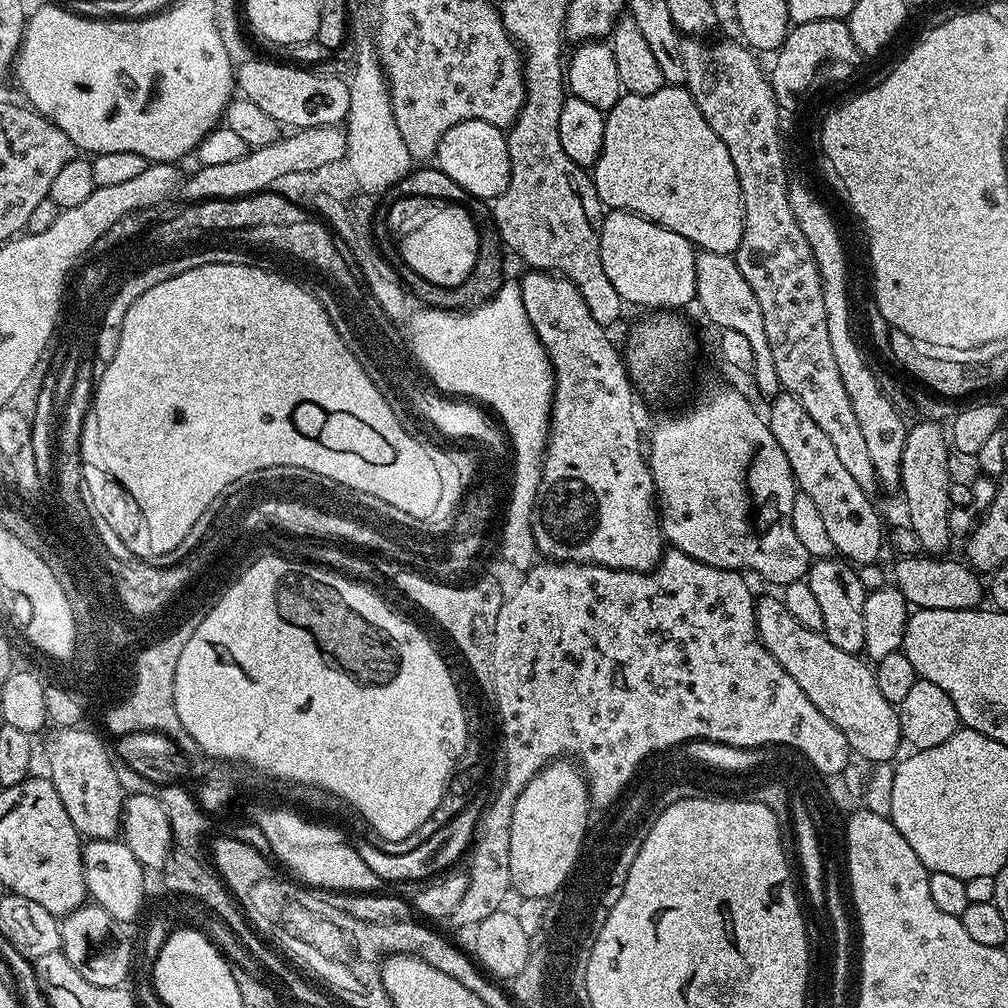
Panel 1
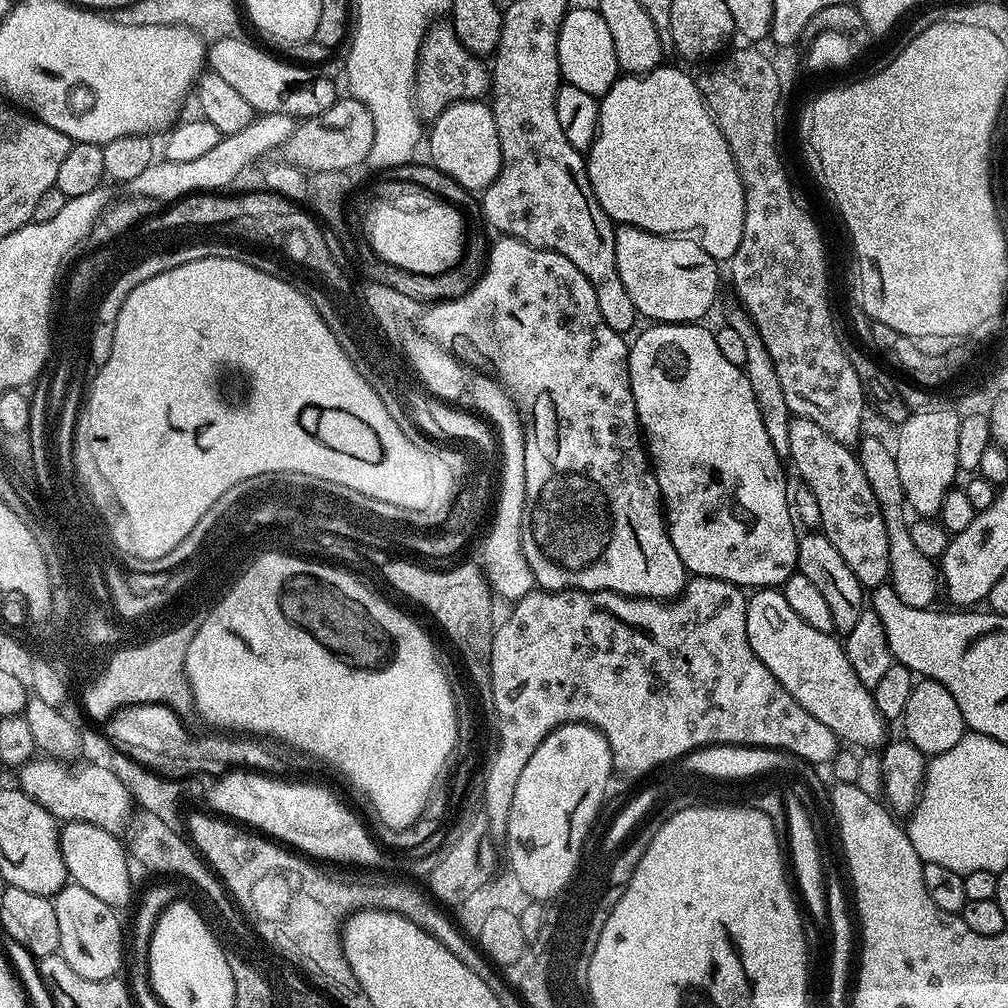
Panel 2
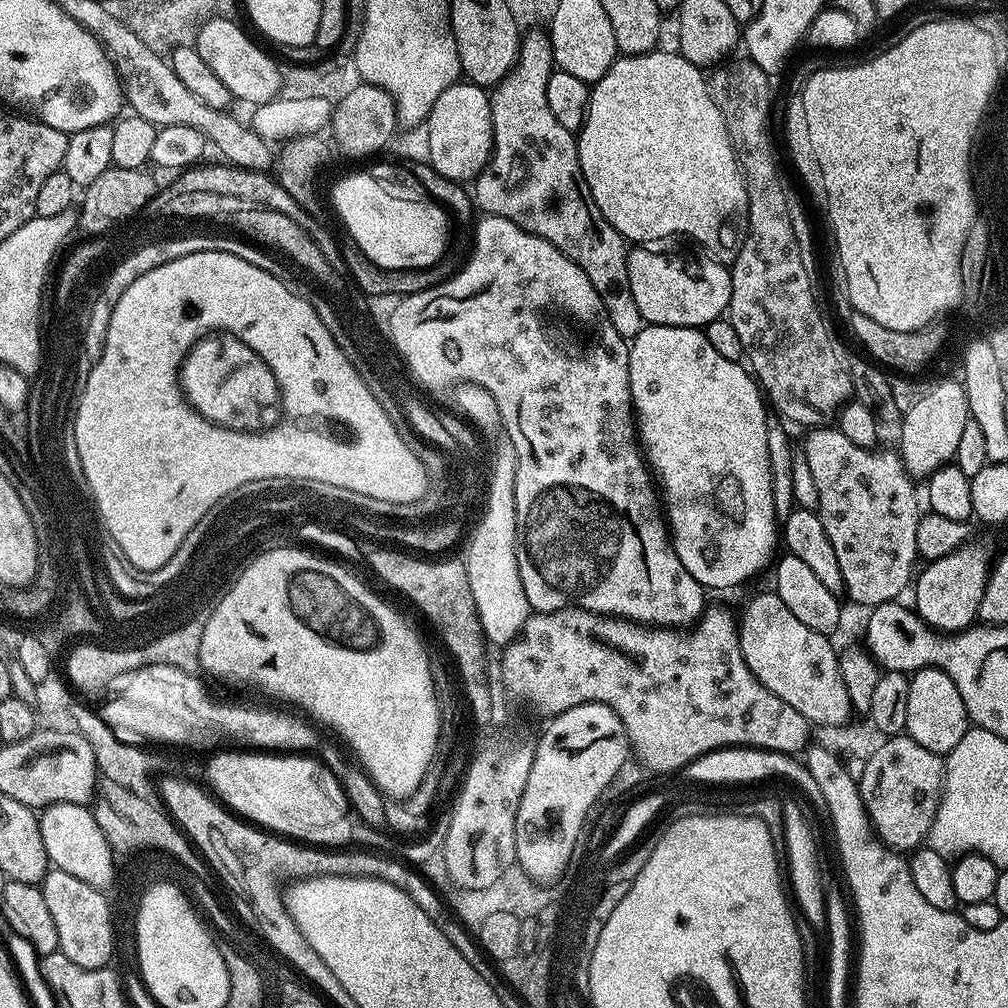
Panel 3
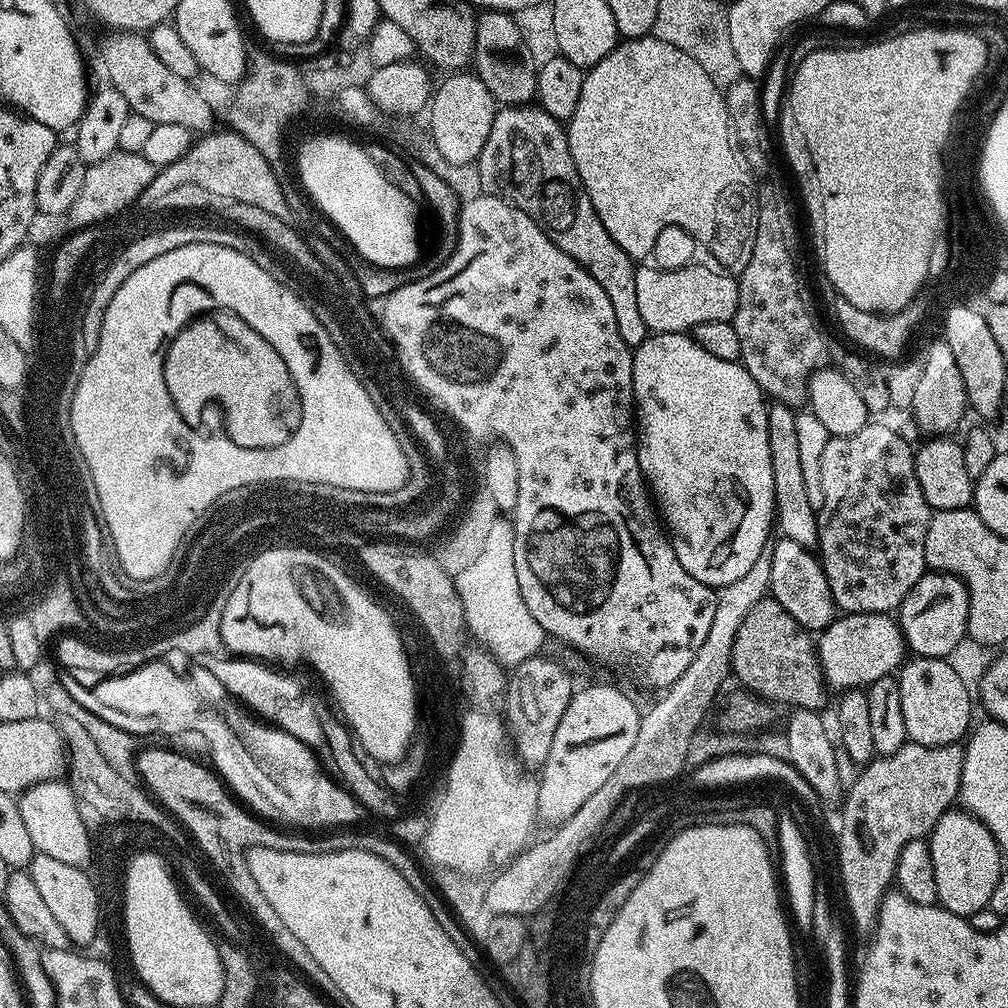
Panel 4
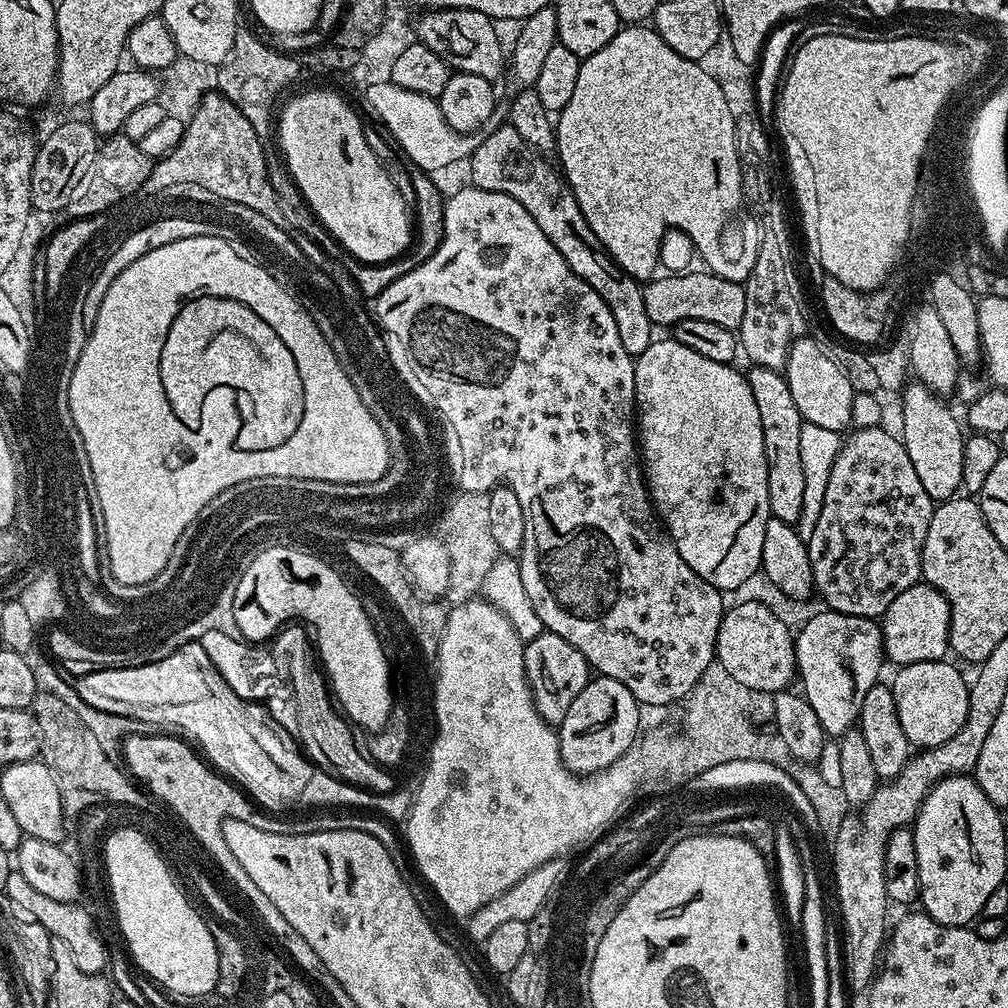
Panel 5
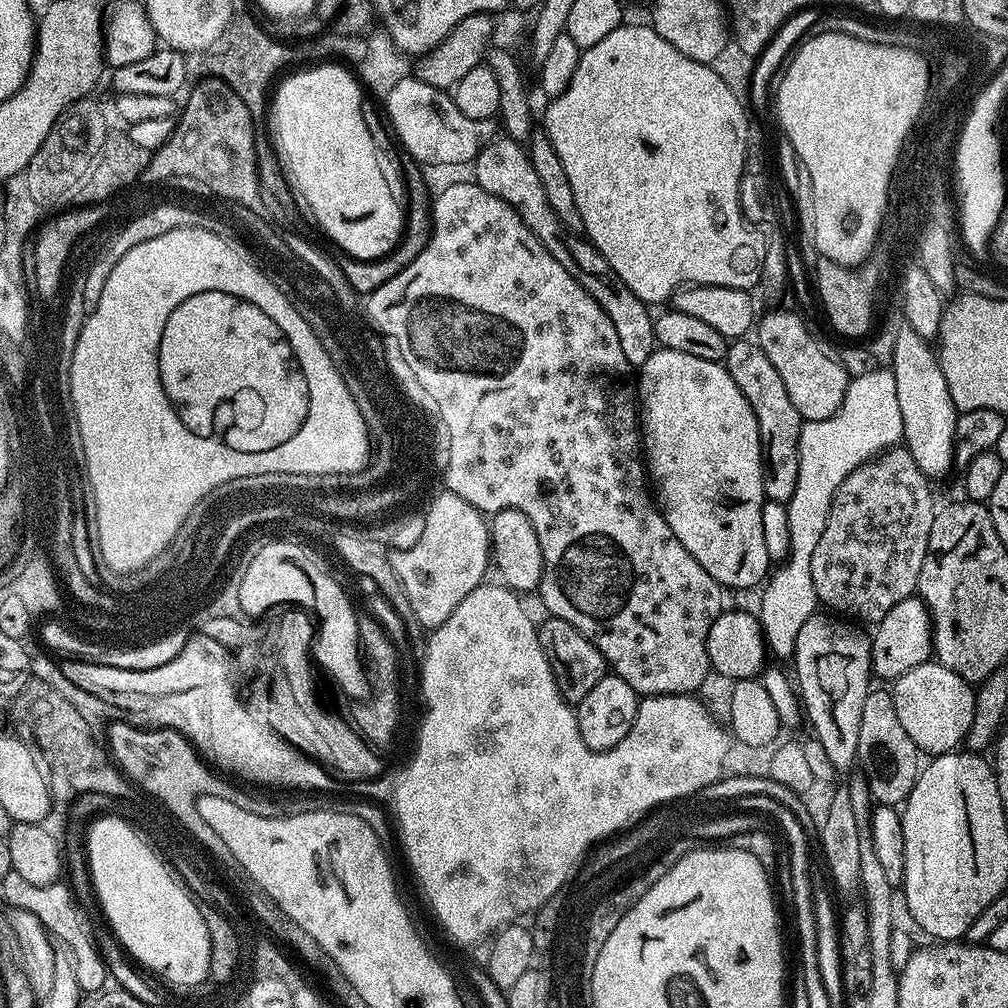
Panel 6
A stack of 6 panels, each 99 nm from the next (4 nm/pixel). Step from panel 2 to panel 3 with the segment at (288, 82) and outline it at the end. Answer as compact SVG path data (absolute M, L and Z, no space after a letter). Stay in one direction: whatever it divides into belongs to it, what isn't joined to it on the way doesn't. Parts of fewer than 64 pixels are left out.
M208 18L196 29L194 46L202 54L202 62L222 78L237 101L245 100L249 106L257 106L276 99L282 88L281 69L232 20Z

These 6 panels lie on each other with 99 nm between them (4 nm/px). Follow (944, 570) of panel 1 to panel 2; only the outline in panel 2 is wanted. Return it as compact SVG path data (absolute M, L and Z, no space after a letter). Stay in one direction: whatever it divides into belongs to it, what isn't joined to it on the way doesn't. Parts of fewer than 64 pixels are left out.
M871 434L865 435L863 439L861 439L858 445L858 455L860 457L860 465L862 466L862 474L866 474L866 478L870 482L870 490L874 490L874 498L878 498L878 504L880 509L882 510L882 518L886 522L886 534L888 535L888 541L890 542L890 570L888 571L890 577L890 585L893 590L898 594L898 598L902 598L902 602L906 606L910 606L911 608L932 608L935 605L936 600L936 592L938 596L938 589L941 587L942 581L940 579L940 573L938 571L938 564L936 560L931 560L930 558L926 558L926 554L918 554L918 550L914 547L914 542L910 542L910 534L908 533L905 521L900 521L900 511L905 511L906 501L904 499L904 491L902 490L902 478L898 478L898 466L896 465L896 458L891 447L888 448L883 444L882 441L879 440L876 436L871 436Z

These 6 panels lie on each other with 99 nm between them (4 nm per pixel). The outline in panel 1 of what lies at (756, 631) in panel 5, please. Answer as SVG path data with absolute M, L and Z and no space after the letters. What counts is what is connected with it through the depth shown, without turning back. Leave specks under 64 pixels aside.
M761 595L757 599L756 629L760 641L770 654L774 654L786 674L806 690L806 698L810 698L810 702L814 702L814 706L818 706L818 710L822 710L822 714L826 714L826 718L846 734L849 749L855 755L857 752L861 761L870 760L875 765L893 759L892 755L902 748L897 705L882 698L875 671L857 653L838 650L838 646L826 639L823 631L812 632L802 627L788 613L779 595Z

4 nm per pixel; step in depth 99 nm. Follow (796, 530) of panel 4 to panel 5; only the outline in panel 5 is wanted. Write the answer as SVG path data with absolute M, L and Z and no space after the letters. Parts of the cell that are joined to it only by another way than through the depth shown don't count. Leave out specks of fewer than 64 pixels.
M755 366L749 369L746 375L750 394L754 394L754 403L758 405L758 418L762 418L762 446L766 450L770 510L775 519L796 526L800 523L802 494L806 490L802 449L798 447L798 441L802 438L802 426L806 421L794 403L794 394L790 394L790 386L784 379L783 371Z

